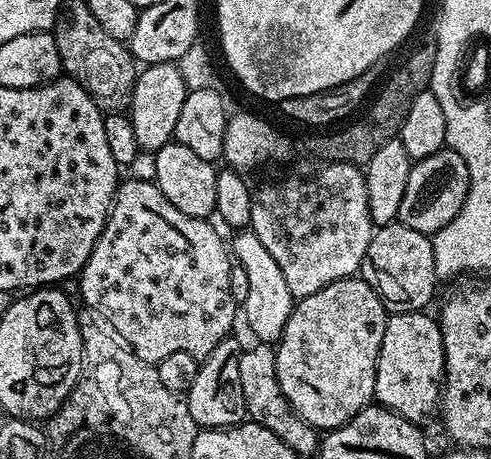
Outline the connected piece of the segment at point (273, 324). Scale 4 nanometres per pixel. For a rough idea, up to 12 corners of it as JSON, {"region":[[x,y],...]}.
{"region":[[242,229],[232,259],[248,273],[246,323],[277,344],[296,302],[272,253]]}

